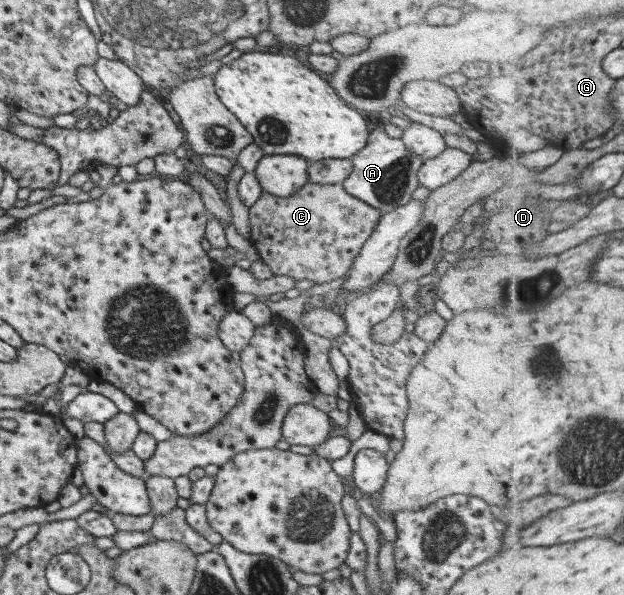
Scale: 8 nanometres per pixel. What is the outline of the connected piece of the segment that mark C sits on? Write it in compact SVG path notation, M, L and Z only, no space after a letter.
M305 182L301 189L287 197L277 197L265 191L259 194L255 203L248 207L249 241L259 254L260 261L269 267L273 276L289 276L295 281L307 279L313 285L330 282L346 275L359 248L379 221L380 214L378 209L345 193L340 183L319 185Z

